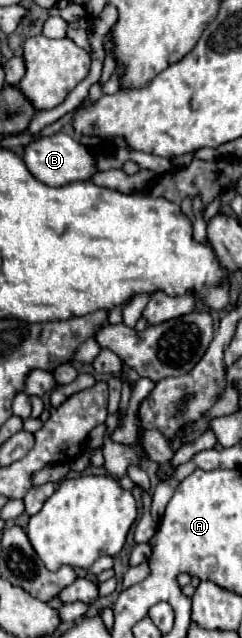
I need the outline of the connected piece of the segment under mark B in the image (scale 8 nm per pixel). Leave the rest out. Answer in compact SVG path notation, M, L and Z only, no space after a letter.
M57 132L53 136L41 136L29 142L23 150L23 162L37 180L53 186L69 184L69 180L89 180L89 176L95 174L95 158L91 156L91 152L63 132Z

